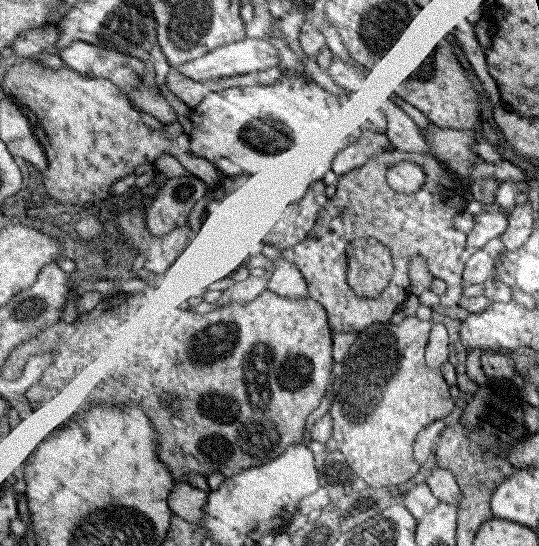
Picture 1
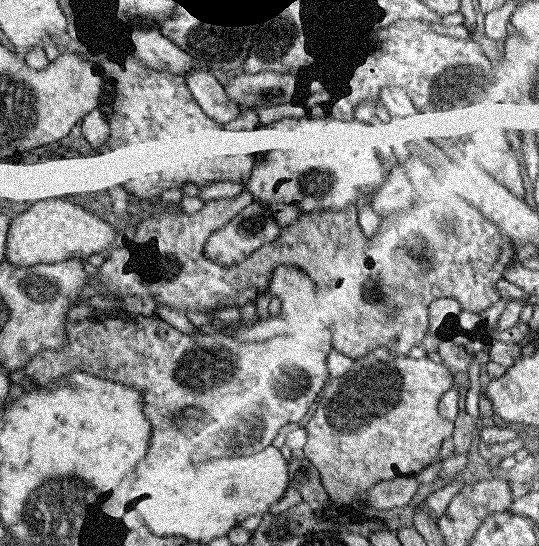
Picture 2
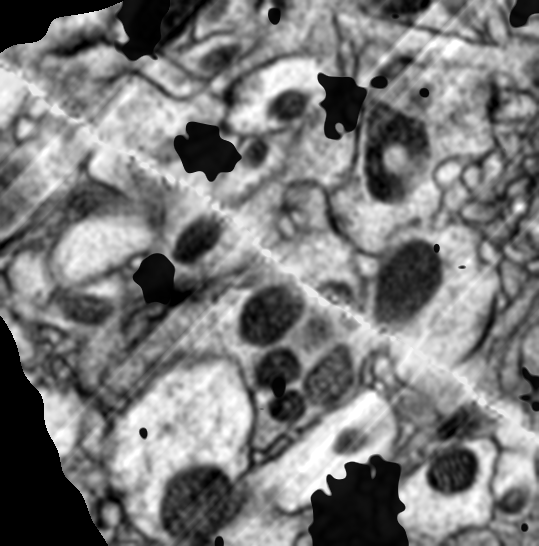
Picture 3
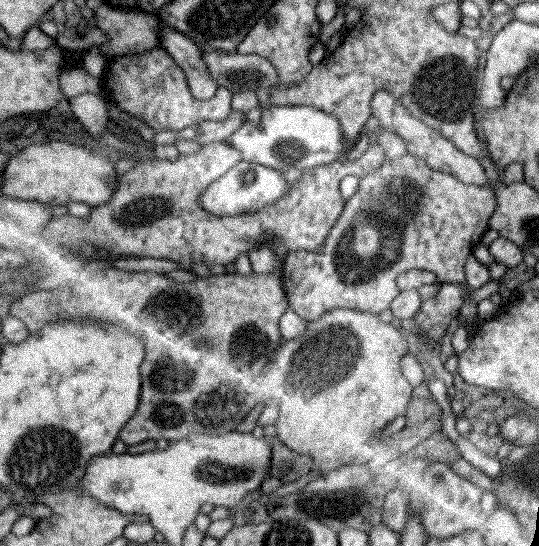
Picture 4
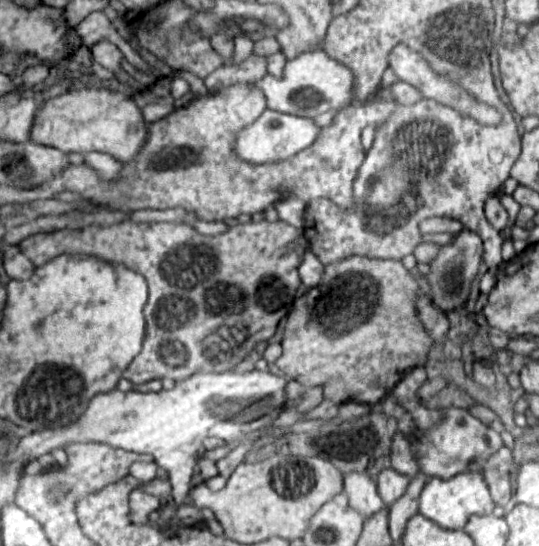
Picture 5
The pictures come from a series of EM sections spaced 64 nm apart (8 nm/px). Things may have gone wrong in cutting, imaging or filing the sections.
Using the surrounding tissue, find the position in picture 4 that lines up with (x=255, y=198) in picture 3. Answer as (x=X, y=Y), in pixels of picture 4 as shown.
(x=224, y=220)

